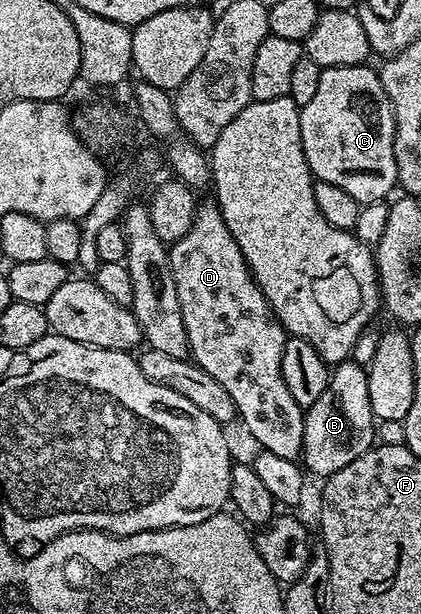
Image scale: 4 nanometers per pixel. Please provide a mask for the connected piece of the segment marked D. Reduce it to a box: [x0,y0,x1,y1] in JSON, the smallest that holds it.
[168,200,305,461]

